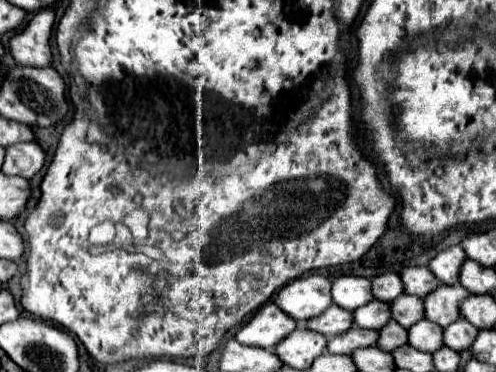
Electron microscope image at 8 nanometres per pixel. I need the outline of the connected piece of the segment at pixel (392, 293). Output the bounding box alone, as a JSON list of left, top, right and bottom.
[371,272,403,302]

